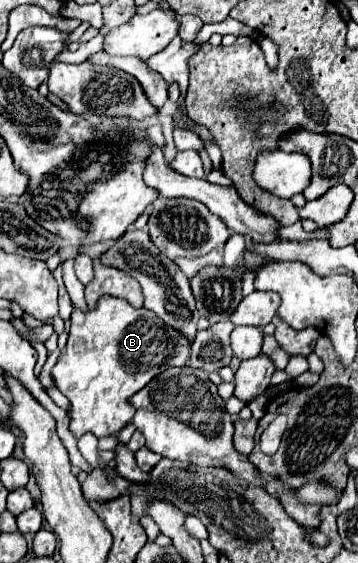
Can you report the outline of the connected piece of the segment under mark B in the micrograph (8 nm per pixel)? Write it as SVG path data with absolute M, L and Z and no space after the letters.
M101 297L97 305L99 305L97 309L87 311L87 313L83 313L83 311L79 311L79 309L73 311L67 347L65 347L63 357L59 359L59 363L51 369L51 379L53 379L55 387L69 399L69 411L67 411L67 413L69 413L69 419L71 419L69 429L71 429L71 433L73 433L77 439L79 439L81 435L85 435L85 433L93 433L97 439L99 439L99 437L107 437L107 435L115 435L115 437L117 437L117 433L119 433L127 423L131 423L131 419L133 419L133 415L135 415L135 407L129 407L127 399L129 399L133 393L137 393L143 385L147 385L153 377L157 377L163 369L169 369L169 367L185 367L185 361L187 361L189 353L191 353L191 341L187 341L179 331L167 327L161 319L157 319L155 315L151 315L151 311L147 311L145 307L143 307L143 309L135 309L135 307L131 307L127 301L117 299L117 297Z

